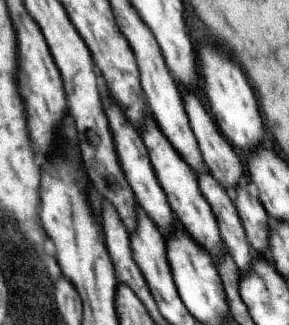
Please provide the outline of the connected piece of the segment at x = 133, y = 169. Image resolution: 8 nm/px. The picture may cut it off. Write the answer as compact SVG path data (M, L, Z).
M106 89L102 93L102 97L104 97L106 115L110 119L110 131L114 131L114 151L118 151L118 159L122 159L122 171L126 171L126 179L130 179L130 187L134 187L134 195L138 195L138 205L146 211L146 215L150 217L164 239L166 239L176 229L176 217L173 215L173 210L169 206L168 197L165 195L160 181L157 179L156 172L149 162L149 154L146 151L144 141L141 139L141 134L129 122L121 107L118 107L108 97L108 91Z

